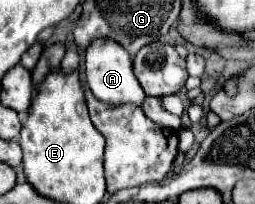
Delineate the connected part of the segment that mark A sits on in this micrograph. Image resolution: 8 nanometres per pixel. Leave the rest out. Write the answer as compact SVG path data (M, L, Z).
M95 38L87 50L85 50L85 78L89 90L95 94L95 98L107 102L107 104L141 104L145 98L145 92L141 84L137 82L131 66L129 52L111 38Z

